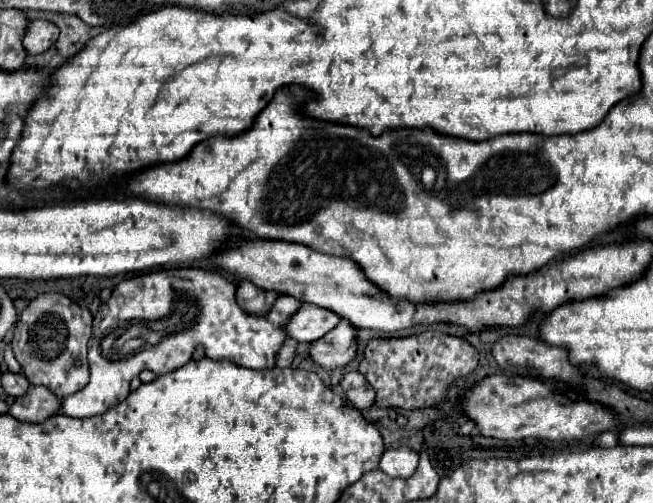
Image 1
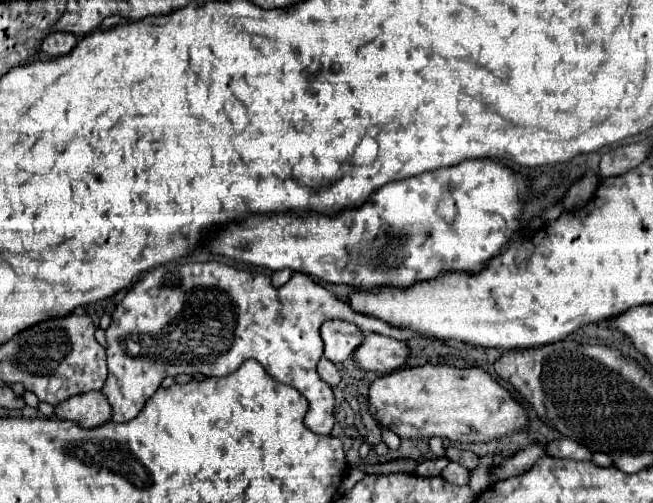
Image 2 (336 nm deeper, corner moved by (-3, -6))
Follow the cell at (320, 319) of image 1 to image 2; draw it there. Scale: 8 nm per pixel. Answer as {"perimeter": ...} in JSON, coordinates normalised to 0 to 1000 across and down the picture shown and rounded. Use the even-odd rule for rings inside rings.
{"perimeter":[[[498,638],[492,650],[492,674],[495,674],[495,706],[507,714],[513,726],[531,718],[547,686],[556,674],[556,662],[547,646],[534,638]]]}

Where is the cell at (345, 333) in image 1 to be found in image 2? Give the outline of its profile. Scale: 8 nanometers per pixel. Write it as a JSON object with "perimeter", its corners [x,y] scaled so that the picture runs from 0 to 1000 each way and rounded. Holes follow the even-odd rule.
{"perimeter":[[[580,662],[559,666],[553,686],[544,694],[541,718],[565,742],[596,742],[620,726],[626,710],[623,682]]]}

